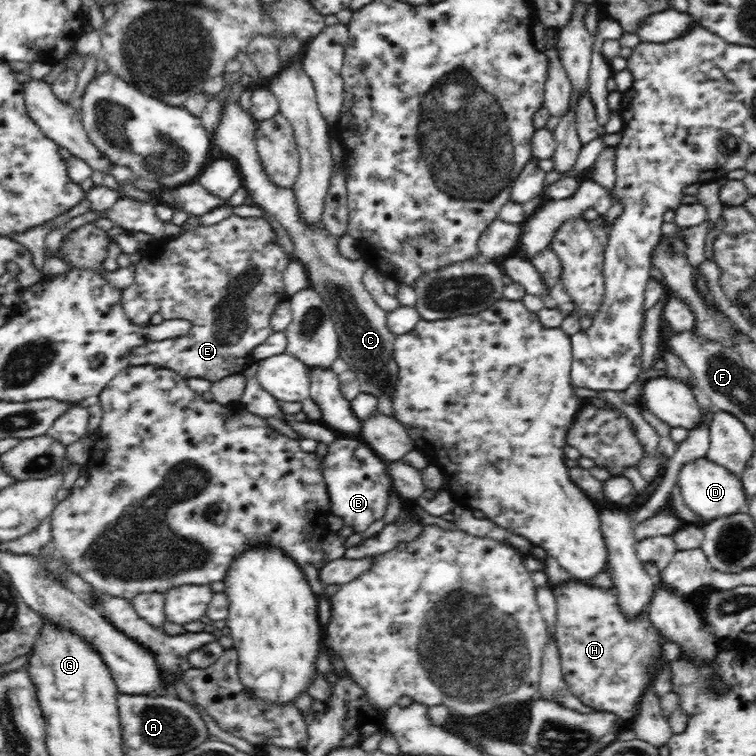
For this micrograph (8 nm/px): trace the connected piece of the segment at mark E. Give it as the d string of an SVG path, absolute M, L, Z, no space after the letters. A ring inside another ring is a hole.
M234 215L230 216L230 218L226 218L226 220L222 220L222 222L218 222L218 224L212 224L212 226L194 227L192 230L184 231L181 235L176 237L157 240L153 244L145 245L140 251L142 256L139 263L135 265L135 281L130 284L130 286L126 286L121 294L121 303L126 316L140 326L148 326L148 324L151 324L150 318L158 312L158 314L162 315L163 320L176 320L176 318L188 320L188 322L191 322L191 329L187 335L180 338L148 342L145 345L134 348L134 350L129 353L129 365L155 365L164 369L174 370L174 372L186 380L188 378L204 378L210 381L210 383L219 382L231 375L246 373L247 366L252 362L252 352L256 349L256 346L264 344L273 332L270 326L270 317L276 305L279 302L289 300L288 295L285 293L283 274L292 258L276 243L276 234L268 221L263 217L243 218Z

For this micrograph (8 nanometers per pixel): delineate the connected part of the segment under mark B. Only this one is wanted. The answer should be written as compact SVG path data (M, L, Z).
M337 434L323 460L323 476L331 502L331 514L340 516L353 532L364 532L372 522L383 518L390 493L394 491L387 462L360 437Z

